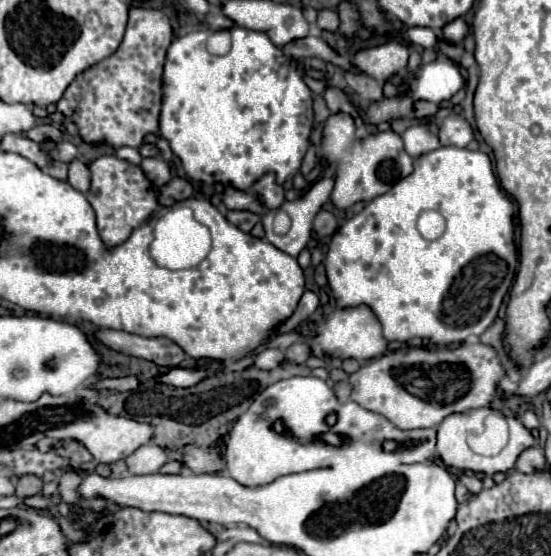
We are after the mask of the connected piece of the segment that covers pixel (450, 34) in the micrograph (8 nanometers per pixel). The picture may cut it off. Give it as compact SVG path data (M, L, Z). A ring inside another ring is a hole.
M454 19L452 23L448 23L448 25L442 29L442 39L452 41L452 43L460 43L466 33L468 33L468 25L466 25L462 19Z

